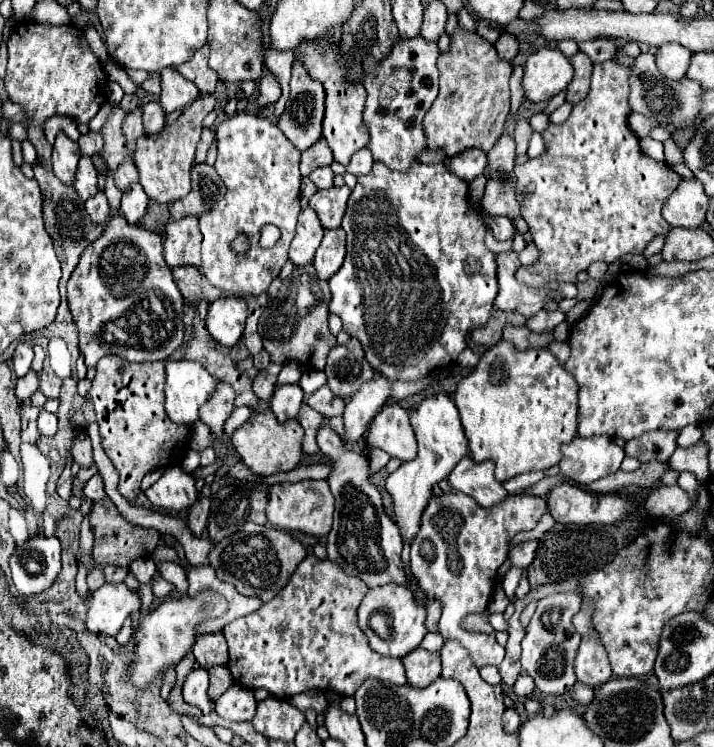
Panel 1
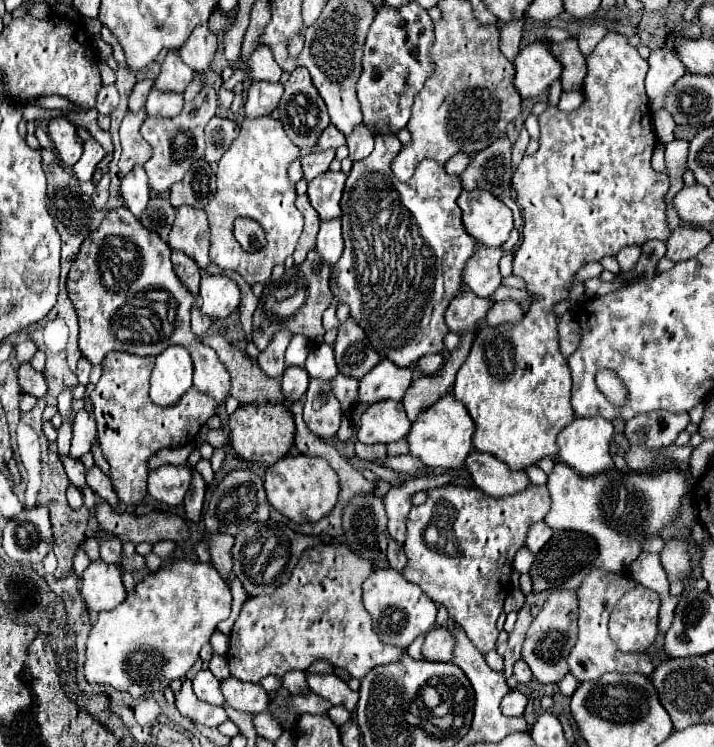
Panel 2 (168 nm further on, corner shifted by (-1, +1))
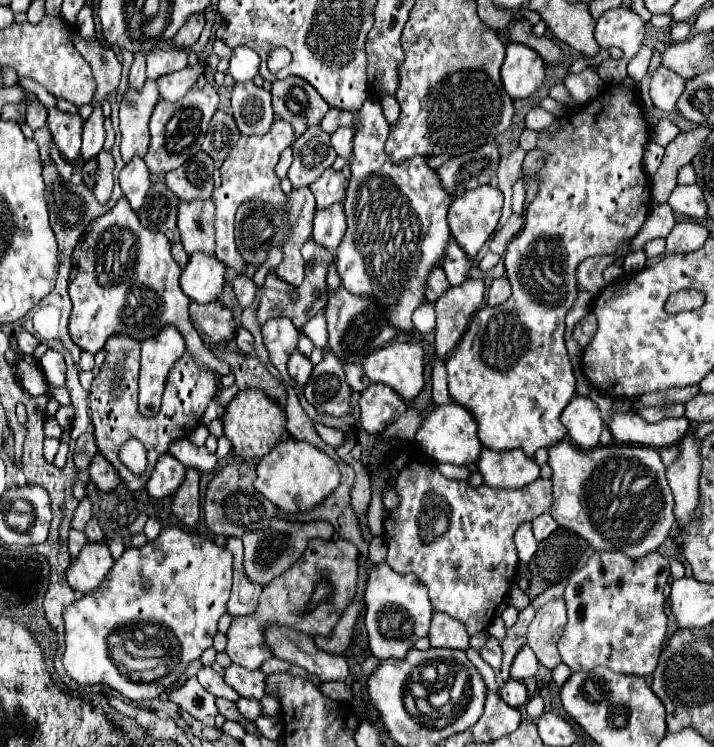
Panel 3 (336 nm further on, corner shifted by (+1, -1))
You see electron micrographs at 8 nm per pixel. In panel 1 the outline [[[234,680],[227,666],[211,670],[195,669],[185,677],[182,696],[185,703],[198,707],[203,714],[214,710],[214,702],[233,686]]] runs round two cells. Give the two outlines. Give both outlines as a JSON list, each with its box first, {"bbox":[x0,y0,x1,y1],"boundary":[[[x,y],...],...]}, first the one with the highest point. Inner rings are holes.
[{"bbox":[207,666,234,702],"boundary":[[[217,666],[208,670],[209,688],[207,695],[211,702],[215,702],[218,697],[227,692],[234,684],[233,676],[227,666]]]},{"bbox":[182,669,214,714],"boundary":[[[195,669],[185,677],[182,686],[182,696],[185,703],[198,707],[203,714],[214,710],[214,702],[207,695],[209,688],[208,670]]]}]

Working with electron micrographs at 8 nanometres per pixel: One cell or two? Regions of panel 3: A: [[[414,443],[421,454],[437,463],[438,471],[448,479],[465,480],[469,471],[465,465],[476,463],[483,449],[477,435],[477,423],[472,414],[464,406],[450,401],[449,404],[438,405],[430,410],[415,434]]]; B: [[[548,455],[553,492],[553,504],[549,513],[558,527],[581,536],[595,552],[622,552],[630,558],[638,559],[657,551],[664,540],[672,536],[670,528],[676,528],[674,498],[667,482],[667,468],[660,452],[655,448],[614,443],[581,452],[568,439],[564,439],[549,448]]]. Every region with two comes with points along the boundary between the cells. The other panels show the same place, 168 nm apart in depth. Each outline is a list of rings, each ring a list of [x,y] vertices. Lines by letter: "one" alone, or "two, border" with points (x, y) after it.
A: two, border (437, 464), (449, 462), (464, 467)
B: one

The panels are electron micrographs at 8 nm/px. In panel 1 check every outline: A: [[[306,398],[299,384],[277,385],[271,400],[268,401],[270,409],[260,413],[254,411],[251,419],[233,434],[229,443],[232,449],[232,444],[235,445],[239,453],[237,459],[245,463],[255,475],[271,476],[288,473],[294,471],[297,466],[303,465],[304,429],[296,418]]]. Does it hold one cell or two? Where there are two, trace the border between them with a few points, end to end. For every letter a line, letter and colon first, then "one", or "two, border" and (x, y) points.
A: two, border (271, 409), (274, 416), (280, 422), (295, 418)

